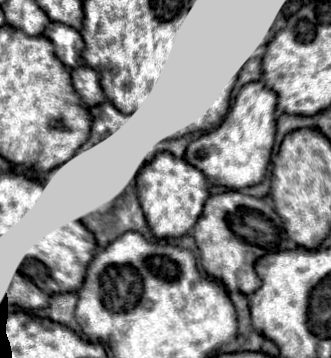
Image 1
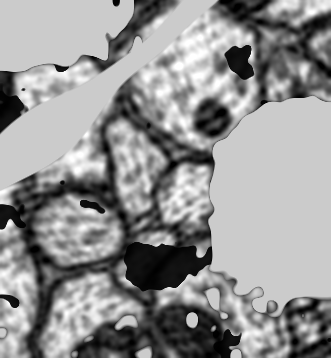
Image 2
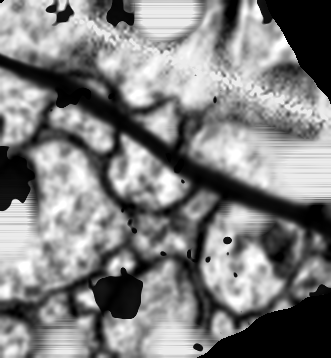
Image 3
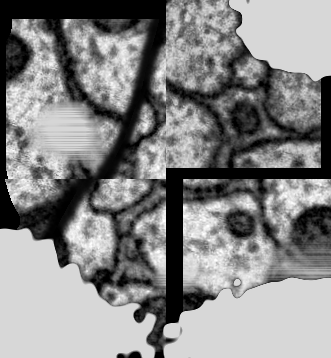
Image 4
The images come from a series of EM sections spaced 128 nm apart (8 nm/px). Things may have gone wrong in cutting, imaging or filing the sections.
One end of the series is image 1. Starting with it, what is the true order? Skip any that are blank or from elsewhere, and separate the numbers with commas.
1, 2, 3, 4

